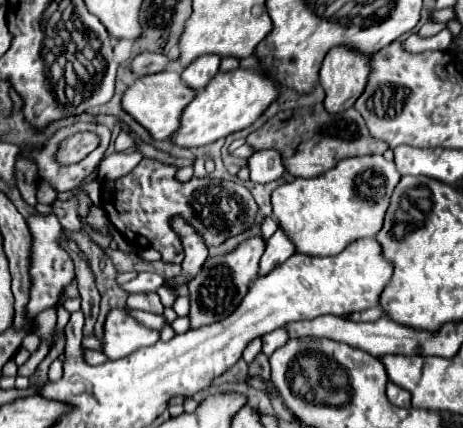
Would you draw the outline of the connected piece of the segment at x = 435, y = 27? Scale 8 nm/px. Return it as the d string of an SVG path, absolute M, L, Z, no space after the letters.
M429 17L418 33L421 37L432 37L444 28L446 28L446 24L433 22L432 18Z

